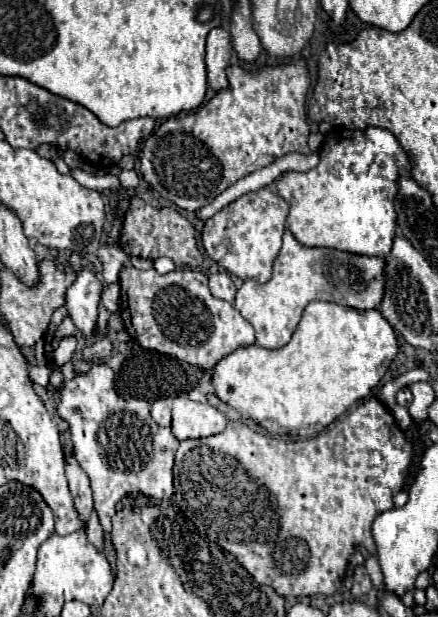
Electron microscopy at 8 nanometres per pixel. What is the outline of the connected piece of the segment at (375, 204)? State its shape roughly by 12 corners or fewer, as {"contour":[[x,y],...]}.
{"contour":[[333,127],[283,173],[309,247],[387,255],[411,163],[381,127]]}

